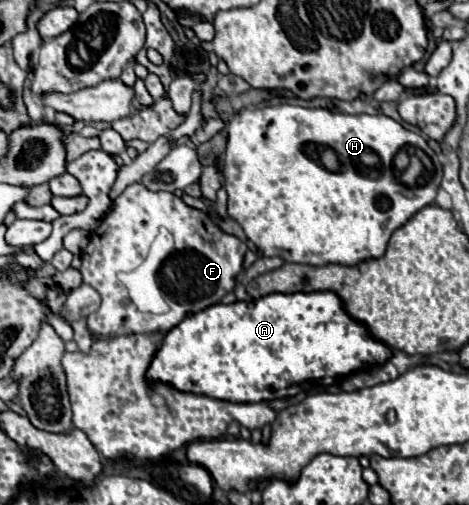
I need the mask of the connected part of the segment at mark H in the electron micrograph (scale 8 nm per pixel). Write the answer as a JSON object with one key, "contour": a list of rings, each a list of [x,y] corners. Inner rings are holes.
{"contour":[[[278,104],[278,106],[264,106],[256,108],[250,106],[246,110],[240,110],[236,116],[228,122],[228,148],[224,158],[224,180],[226,180],[226,192],[228,192],[228,214],[242,226],[246,236],[262,250],[264,256],[282,256],[284,262],[300,262],[310,266],[324,266],[324,264],[346,264],[354,266],[366,258],[378,258],[386,252],[388,240],[396,228],[406,224],[420,208],[434,202],[440,182],[442,182],[442,164],[438,160],[438,154],[428,146],[428,140],[422,134],[416,134],[412,130],[406,130],[400,122],[384,116],[384,114],[344,114],[344,112],[330,112],[322,108],[302,108],[302,106],[290,106],[290,104]],[[402,148],[422,148],[430,156],[430,166],[422,170],[422,176],[418,178],[416,186],[402,184],[394,174],[394,156]]]}

